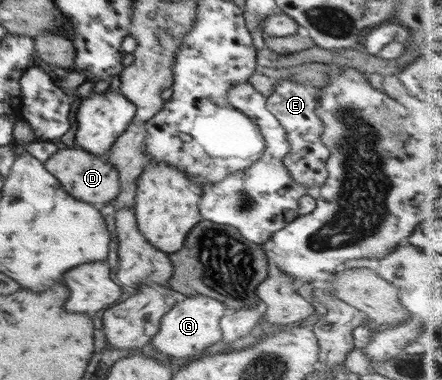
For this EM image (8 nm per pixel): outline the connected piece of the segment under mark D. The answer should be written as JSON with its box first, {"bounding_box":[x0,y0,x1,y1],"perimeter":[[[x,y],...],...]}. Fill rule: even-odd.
{"bounding_box":[44,147,120,206],"perimeter":[[[63,147],[51,155],[44,163],[44,167],[60,181],[62,189],[70,195],[70,198],[78,199],[94,206],[103,206],[113,203],[120,194],[120,181],[118,171],[110,165],[107,156],[90,155],[84,149]]]}

